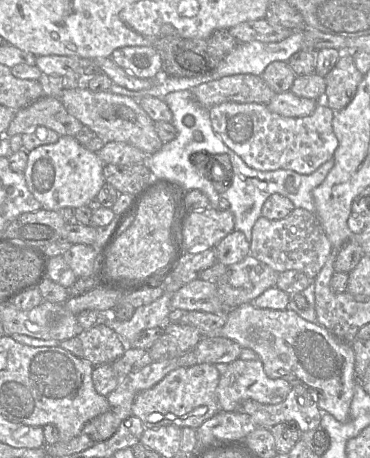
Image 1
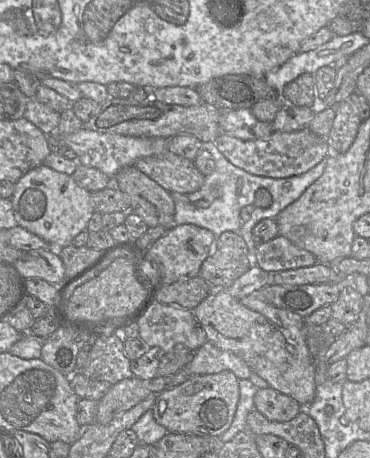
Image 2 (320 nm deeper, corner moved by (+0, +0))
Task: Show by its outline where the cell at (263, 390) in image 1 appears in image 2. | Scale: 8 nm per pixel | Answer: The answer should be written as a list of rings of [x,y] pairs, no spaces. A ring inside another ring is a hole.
[[[271,387],[257,390],[254,405],[258,412],[273,422],[290,421],[302,411],[296,400]]]

